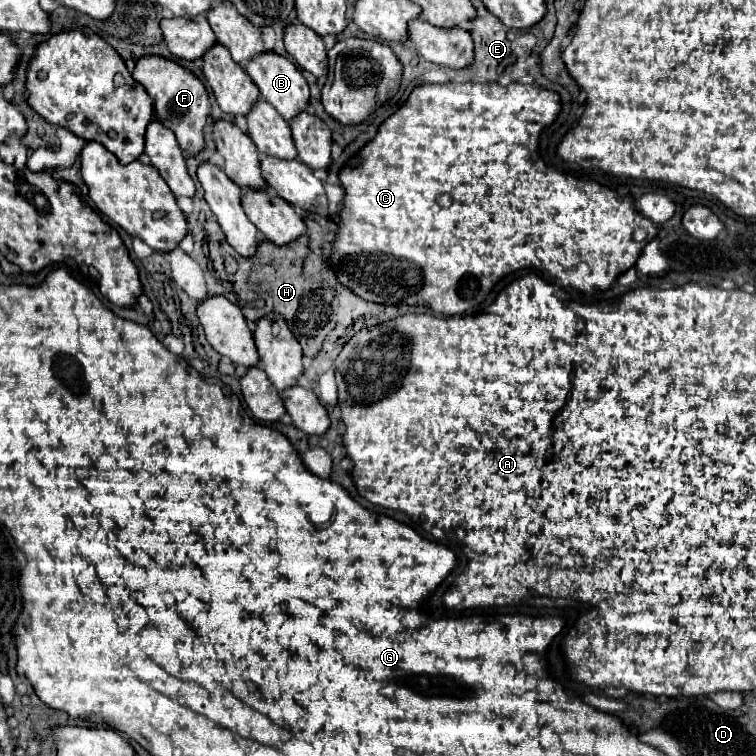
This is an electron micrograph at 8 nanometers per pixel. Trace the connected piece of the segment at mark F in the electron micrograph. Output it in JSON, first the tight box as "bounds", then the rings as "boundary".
{"bounds":[134,56,210,158],"boundary":[[[144,56],[136,62],[134,78],[146,88],[148,96],[154,102],[154,112],[160,124],[170,128],[178,142],[180,148],[184,150],[186,158],[198,156],[204,148],[204,126],[208,124],[210,118],[210,100],[204,84],[186,68],[176,64],[174,60],[166,60],[162,56]]]}

